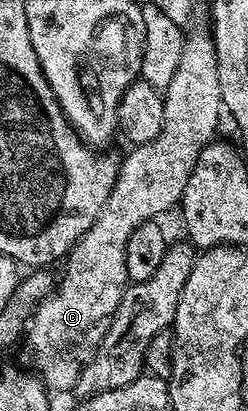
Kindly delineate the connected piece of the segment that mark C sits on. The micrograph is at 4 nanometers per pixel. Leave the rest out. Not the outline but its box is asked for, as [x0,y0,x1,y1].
[27,27,223,393]

